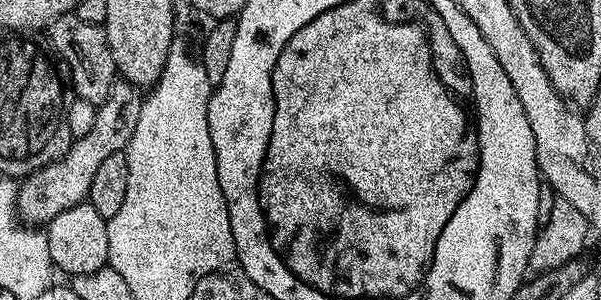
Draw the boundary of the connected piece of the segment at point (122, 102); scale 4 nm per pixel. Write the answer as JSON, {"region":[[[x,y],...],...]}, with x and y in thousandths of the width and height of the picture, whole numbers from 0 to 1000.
{"region":[[[206,267],[190,273],[178,333],[171,333],[171,347],[161,357],[158,417],[153,420],[151,440],[145,440],[145,453],[126,463],[100,540],[87,540],[70,567],[58,570],[57,580],[40,583],[38,603],[28,627],[28,720],[43,753],[50,760],[73,757],[92,720],[98,720],[98,707],[111,707],[111,693],[125,693],[125,680],[146,663],[151,600],[158,590],[158,570],[171,550],[171,533],[178,533],[178,520],[203,510],[215,483],[218,440],[225,440],[225,410],[231,403],[236,337],[238,313],[230,290],[220,287],[216,273]]]}

